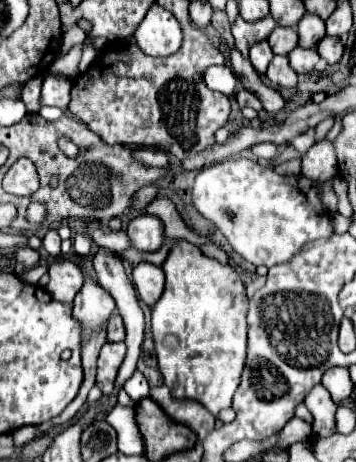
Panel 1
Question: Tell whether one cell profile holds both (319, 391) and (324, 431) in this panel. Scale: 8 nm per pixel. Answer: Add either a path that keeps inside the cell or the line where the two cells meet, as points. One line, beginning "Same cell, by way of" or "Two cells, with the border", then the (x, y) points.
Same cell, by way of (325, 403)

